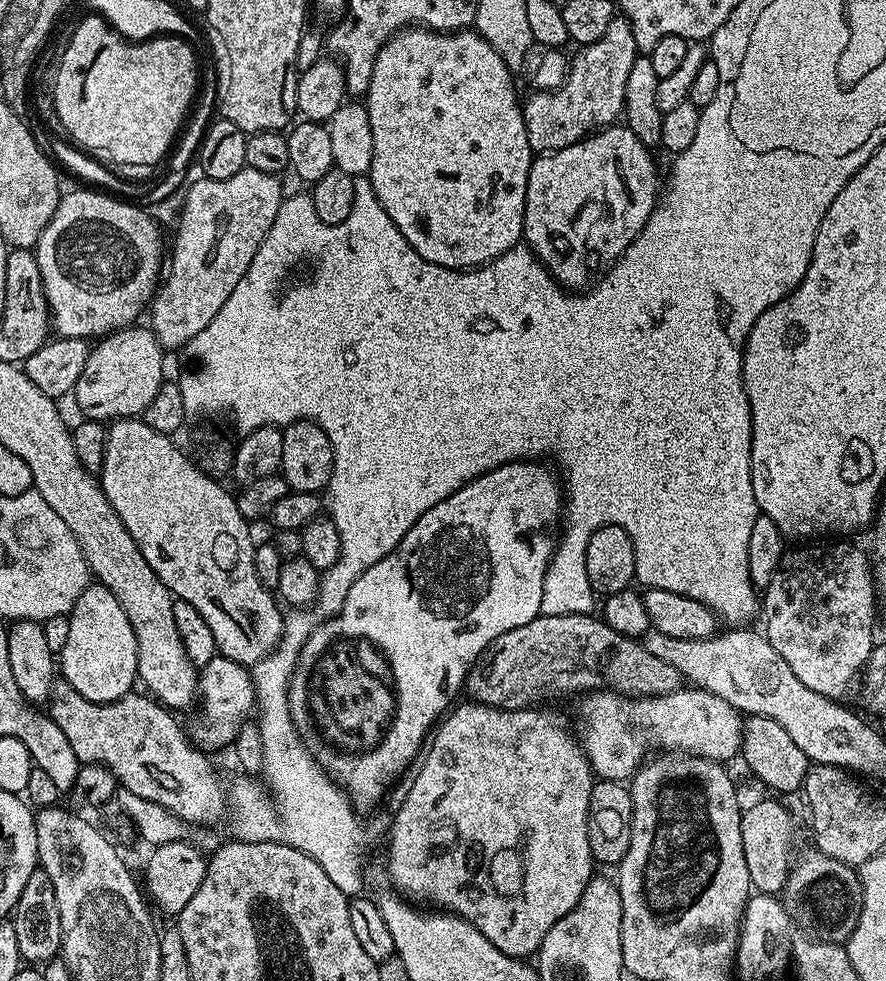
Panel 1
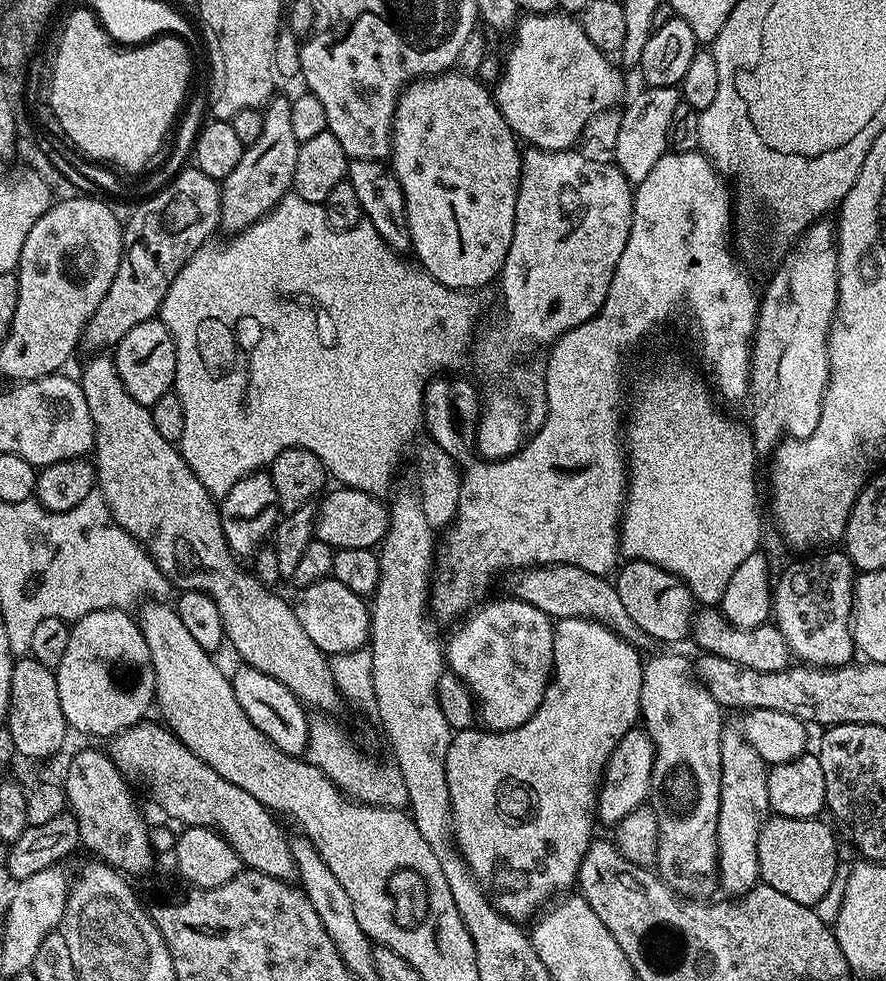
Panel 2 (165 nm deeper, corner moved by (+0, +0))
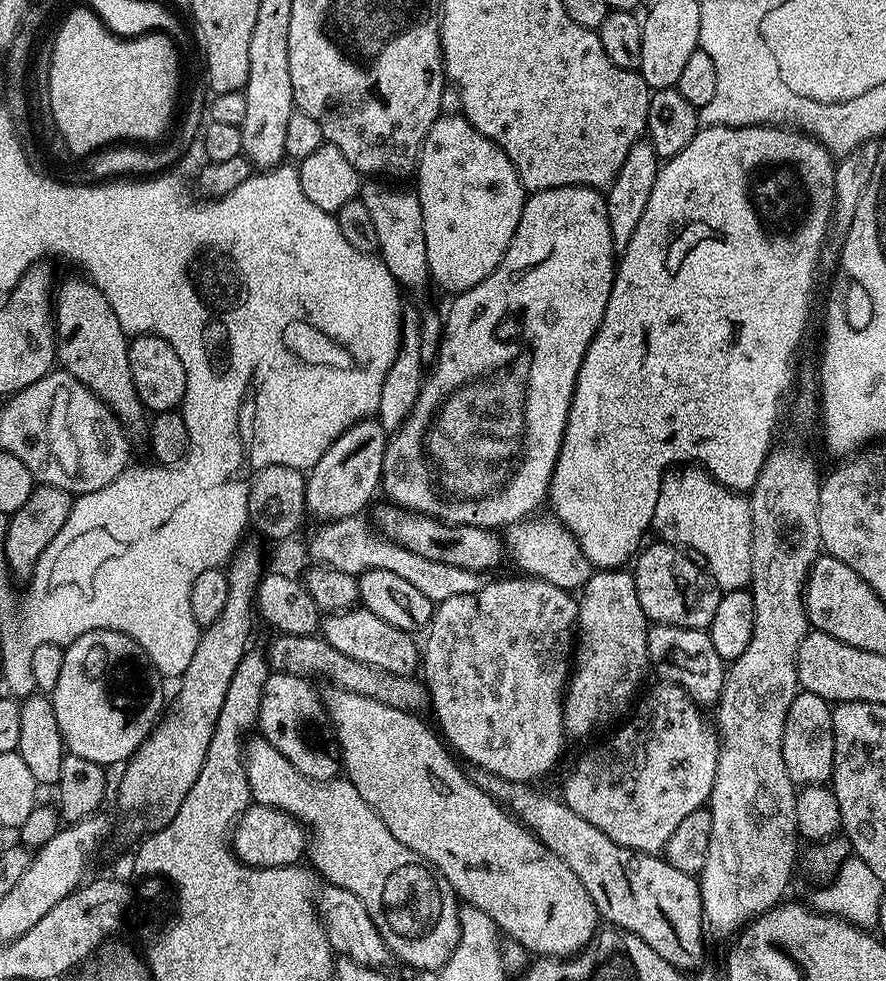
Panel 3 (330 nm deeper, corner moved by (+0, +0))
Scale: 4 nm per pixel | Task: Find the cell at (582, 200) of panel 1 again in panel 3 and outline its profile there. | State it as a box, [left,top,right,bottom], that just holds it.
[382,184,618,530]

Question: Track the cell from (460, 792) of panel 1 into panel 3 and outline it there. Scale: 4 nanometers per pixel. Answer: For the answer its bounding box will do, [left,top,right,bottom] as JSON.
[564,568,650,737]

